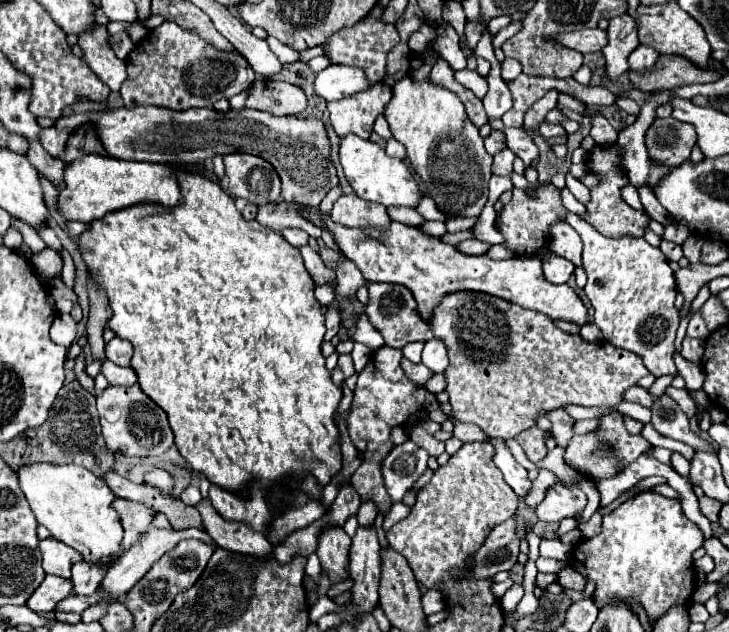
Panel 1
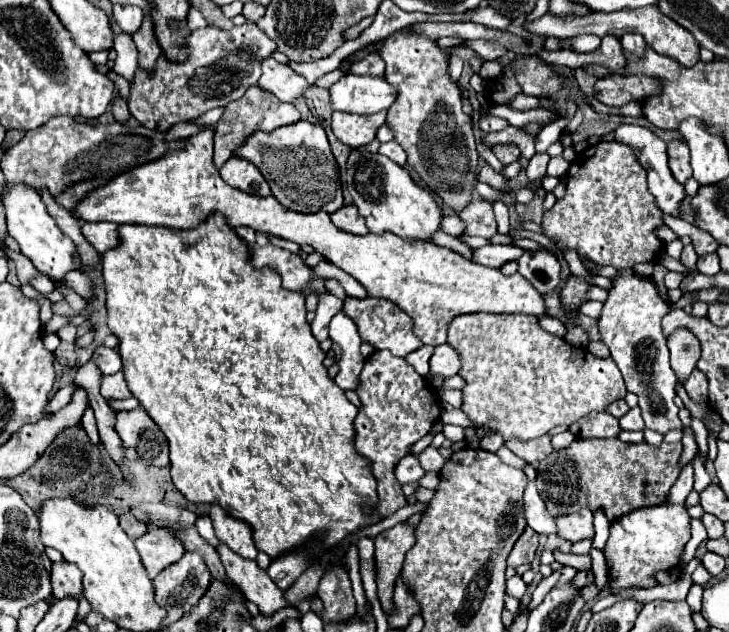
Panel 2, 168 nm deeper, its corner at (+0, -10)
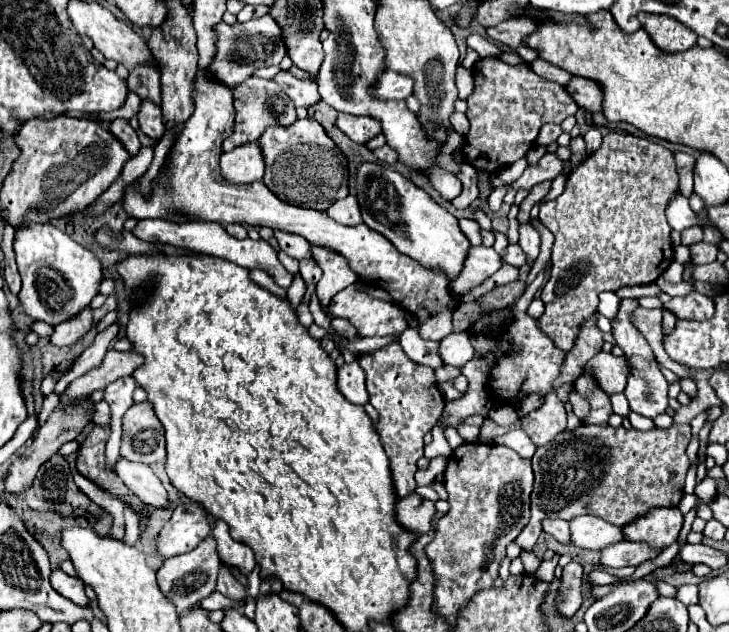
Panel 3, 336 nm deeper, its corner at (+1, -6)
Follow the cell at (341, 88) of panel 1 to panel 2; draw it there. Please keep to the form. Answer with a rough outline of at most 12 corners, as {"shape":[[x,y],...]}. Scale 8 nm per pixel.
{"shape":[[344,74],[328,88],[332,110],[388,110],[396,90],[382,76]]}

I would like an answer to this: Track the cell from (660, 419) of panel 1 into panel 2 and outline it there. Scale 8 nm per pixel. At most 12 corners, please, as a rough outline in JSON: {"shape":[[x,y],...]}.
{"shape":[[620,268],[598,318],[646,428],[684,428],[650,278]]}

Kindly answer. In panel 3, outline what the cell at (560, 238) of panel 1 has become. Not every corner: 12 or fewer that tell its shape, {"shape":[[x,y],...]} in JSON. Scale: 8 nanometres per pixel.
{"shape":[[615,292],[599,296],[597,312],[613,320],[621,298]]}

